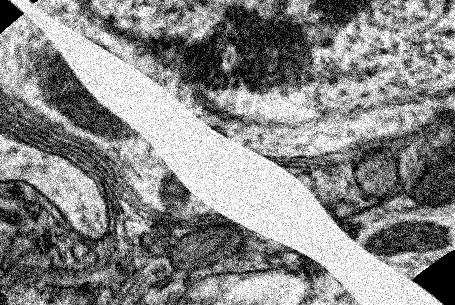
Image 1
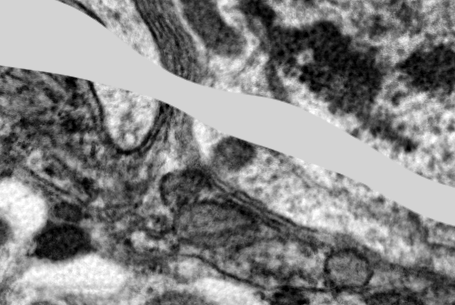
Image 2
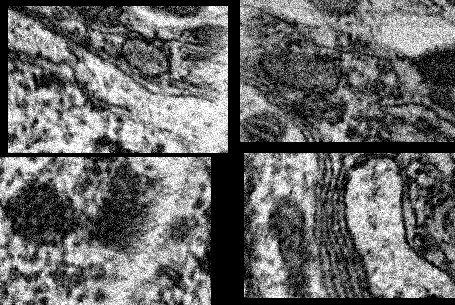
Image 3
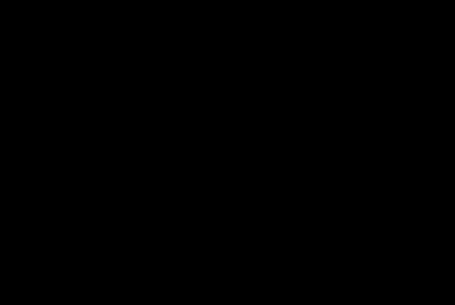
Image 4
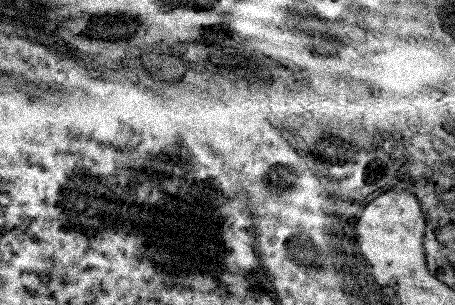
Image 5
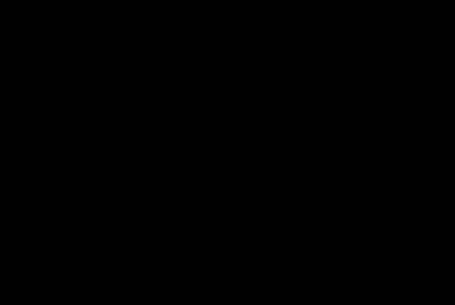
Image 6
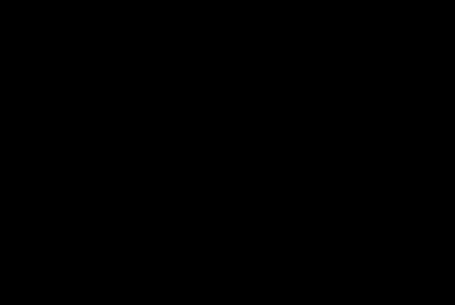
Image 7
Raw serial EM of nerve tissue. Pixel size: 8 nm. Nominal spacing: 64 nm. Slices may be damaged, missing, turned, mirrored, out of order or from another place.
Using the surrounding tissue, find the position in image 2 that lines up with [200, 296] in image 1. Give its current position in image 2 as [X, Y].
[176, 269]

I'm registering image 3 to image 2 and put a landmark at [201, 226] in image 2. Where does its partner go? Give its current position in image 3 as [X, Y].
[308, 70]

